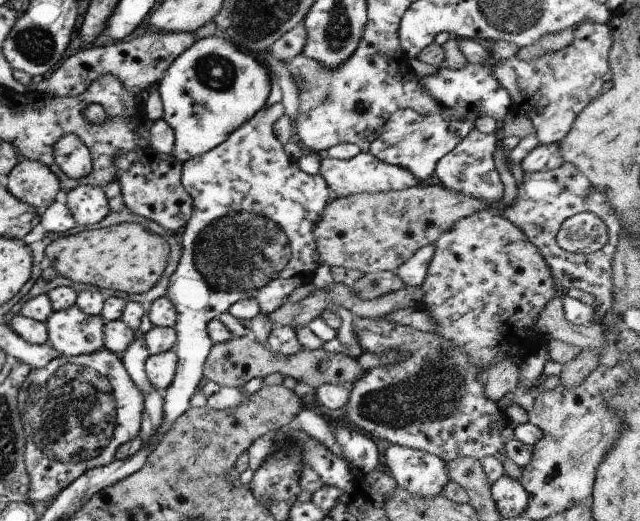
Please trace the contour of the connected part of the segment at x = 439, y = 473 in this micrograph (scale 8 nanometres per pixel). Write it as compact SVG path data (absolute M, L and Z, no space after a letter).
M390 445L383 450L381 463L398 488L419 498L441 495L449 481L445 461L422 450Z

